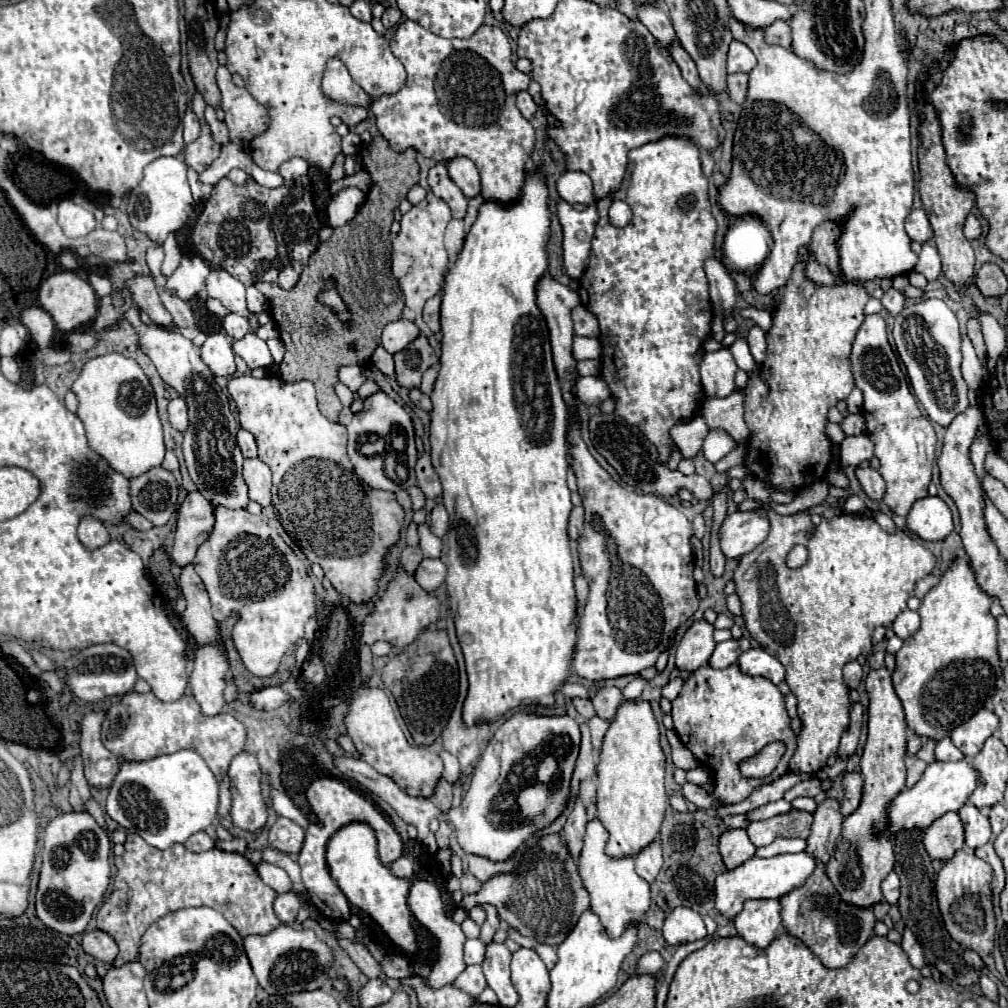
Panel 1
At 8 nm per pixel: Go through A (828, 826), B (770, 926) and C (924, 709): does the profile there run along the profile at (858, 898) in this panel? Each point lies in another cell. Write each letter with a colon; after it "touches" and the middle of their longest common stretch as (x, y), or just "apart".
A: touches (837, 841)
B: apart
C: touches (900, 701)

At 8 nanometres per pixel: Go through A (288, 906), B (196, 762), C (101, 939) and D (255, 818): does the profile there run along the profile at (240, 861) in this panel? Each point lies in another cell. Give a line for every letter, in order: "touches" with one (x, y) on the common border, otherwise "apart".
A: touches (273, 910)
B: touches (151, 844)
C: touches (113, 940)
D: apart

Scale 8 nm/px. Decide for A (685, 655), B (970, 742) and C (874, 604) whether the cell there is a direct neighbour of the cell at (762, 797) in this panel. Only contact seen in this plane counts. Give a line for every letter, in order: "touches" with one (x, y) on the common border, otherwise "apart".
A: apart
B: apart
C: touches (800, 773)

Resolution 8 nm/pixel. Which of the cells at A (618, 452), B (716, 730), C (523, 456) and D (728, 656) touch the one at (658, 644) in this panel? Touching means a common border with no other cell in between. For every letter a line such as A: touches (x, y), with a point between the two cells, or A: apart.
A: touches (643, 493)
B: apart
C: touches (576, 643)
D: apart

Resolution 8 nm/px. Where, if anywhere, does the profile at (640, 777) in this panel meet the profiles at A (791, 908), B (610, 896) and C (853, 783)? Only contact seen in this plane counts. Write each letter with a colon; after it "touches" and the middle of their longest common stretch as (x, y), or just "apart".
A: apart
B: touches (606, 843)
C: apart

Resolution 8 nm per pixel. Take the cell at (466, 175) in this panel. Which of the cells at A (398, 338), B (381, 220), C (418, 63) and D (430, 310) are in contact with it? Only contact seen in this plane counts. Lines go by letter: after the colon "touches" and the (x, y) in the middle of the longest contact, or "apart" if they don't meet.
A: apart
B: apart
C: touches (475, 166)
D: apart

